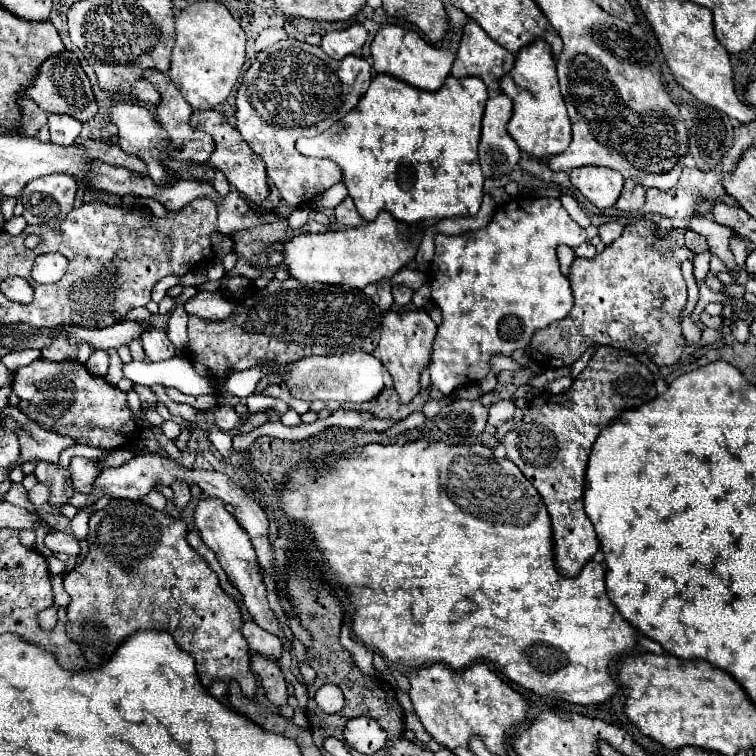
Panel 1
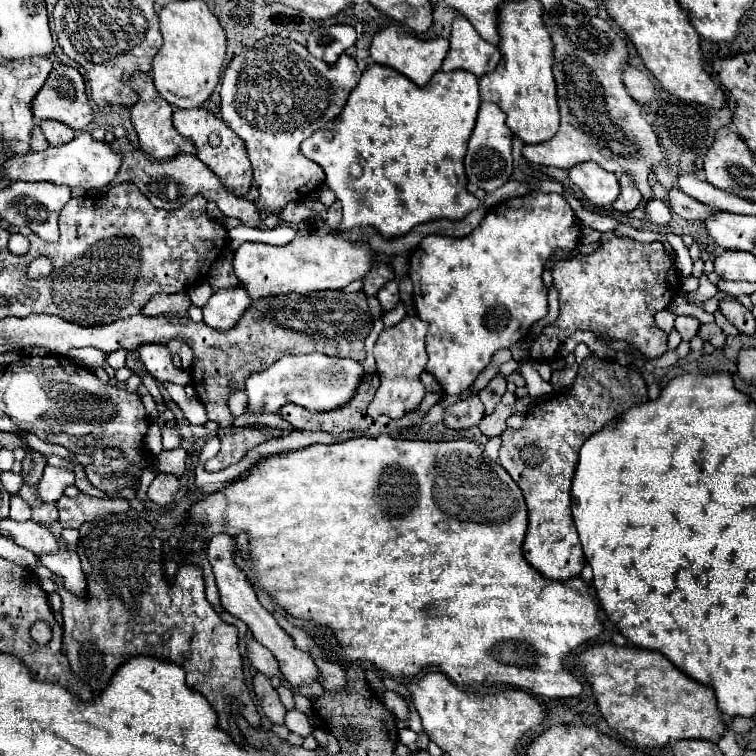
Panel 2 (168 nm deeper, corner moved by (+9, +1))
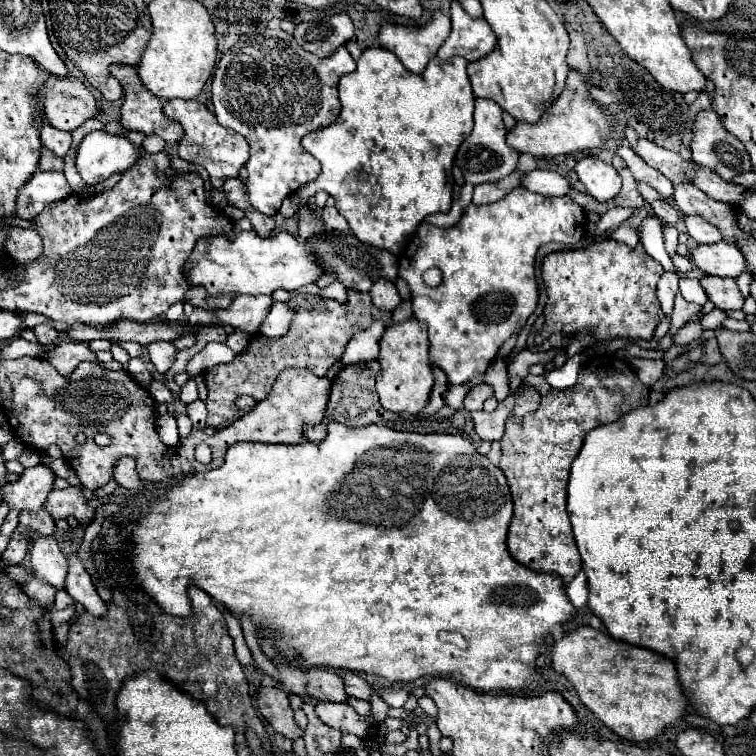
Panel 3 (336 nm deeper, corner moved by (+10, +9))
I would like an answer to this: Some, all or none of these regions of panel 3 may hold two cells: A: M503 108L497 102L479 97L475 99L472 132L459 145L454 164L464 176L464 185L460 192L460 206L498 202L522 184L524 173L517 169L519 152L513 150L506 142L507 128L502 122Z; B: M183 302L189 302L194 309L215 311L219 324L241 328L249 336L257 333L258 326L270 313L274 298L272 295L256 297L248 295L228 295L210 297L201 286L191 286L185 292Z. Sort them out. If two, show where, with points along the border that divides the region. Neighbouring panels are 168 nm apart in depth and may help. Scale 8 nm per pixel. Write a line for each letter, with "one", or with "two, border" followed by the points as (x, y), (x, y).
A: two, border (515, 170), (499, 179), (479, 183), (472, 190), (471, 202)
B: two, border (235, 295), (227, 307), (215, 311)

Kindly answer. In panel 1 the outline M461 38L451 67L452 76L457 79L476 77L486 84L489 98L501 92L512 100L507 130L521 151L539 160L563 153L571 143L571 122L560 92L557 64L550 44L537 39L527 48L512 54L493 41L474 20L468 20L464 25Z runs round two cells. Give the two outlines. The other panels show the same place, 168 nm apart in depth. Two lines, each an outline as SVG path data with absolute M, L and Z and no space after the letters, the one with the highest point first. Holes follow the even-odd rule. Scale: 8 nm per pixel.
M468 20L463 28L462 39L455 52L455 61L451 67L451 74L457 79L463 77L476 77L486 84L489 98L495 97L501 92L500 81L504 74L508 73L514 66L515 54L509 53L502 45L498 45L486 34L480 24L474 20Z
M537 39L515 54L514 66L501 77L500 90L512 100L507 130L521 151L539 160L564 152L572 139L571 122L559 88L555 56L547 41Z

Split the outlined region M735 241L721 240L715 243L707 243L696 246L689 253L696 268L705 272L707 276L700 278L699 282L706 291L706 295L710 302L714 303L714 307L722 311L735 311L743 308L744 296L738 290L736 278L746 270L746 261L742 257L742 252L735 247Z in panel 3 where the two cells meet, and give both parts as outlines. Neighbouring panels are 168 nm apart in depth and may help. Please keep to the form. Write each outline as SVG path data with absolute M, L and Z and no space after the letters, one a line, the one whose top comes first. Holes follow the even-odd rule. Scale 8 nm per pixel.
M721 240L696 246L689 253L696 268L710 276L738 278L746 270L742 252L735 241Z
M704 276L699 280L714 307L722 311L735 311L743 308L744 296L738 290L736 279L732 277Z

